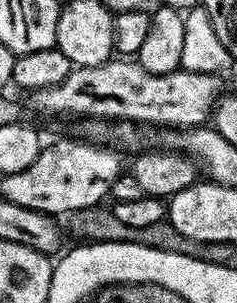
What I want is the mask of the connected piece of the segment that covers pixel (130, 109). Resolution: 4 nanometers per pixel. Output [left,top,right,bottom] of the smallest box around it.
[27,60,221,128]

